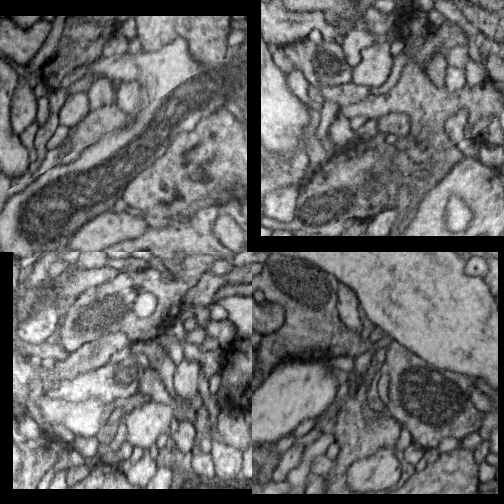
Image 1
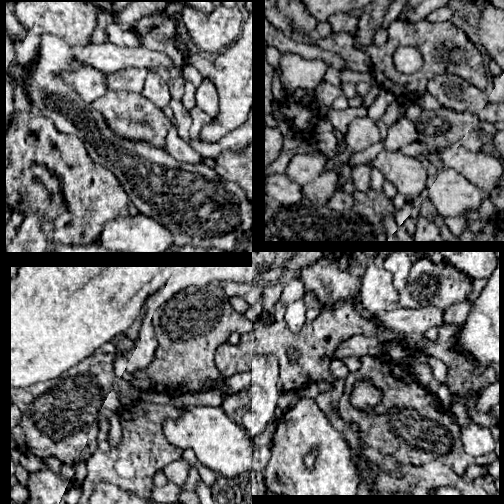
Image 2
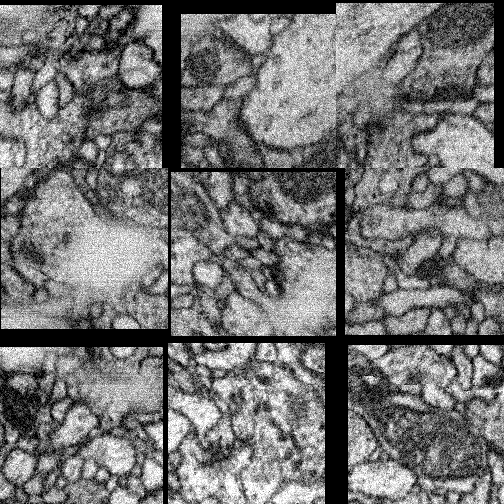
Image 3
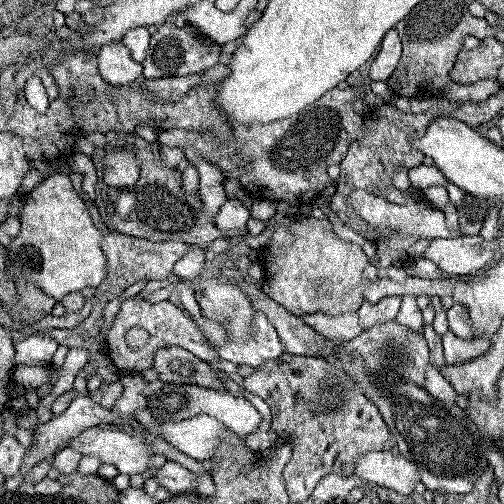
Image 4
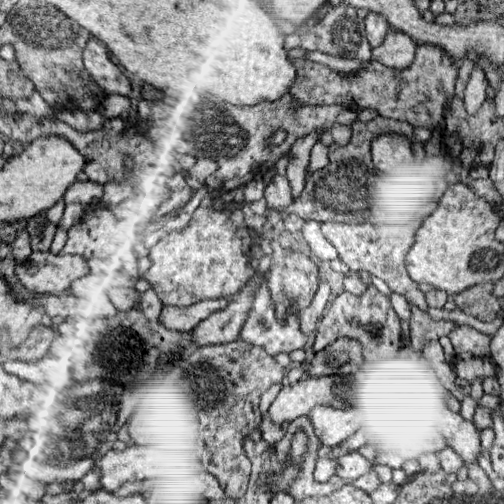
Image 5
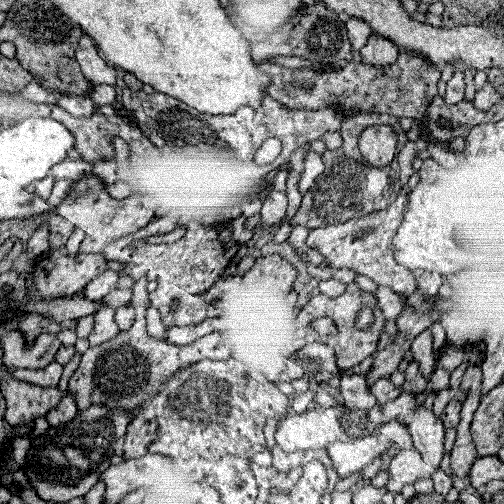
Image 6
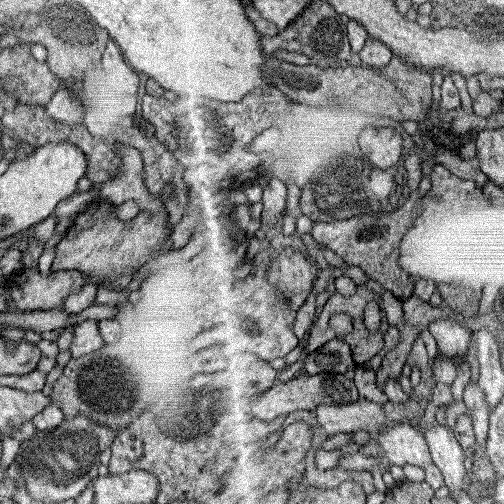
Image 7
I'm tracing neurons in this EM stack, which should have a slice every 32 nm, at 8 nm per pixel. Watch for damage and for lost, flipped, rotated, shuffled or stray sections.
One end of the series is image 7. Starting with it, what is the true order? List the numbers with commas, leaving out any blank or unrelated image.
7, 6, 5, 4, 3, 2, 1

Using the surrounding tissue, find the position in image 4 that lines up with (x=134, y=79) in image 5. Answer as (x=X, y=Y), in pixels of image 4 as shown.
(x=365, y=65)

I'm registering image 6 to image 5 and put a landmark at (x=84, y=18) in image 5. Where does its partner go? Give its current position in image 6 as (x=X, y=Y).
(x=76, y=14)

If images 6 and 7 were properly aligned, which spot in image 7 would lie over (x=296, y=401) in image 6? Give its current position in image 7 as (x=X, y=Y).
(x=283, y=373)

